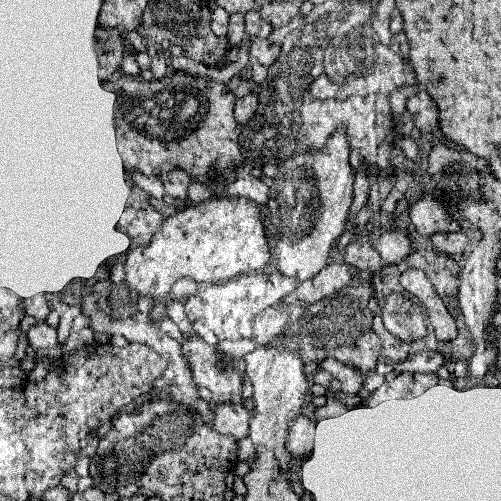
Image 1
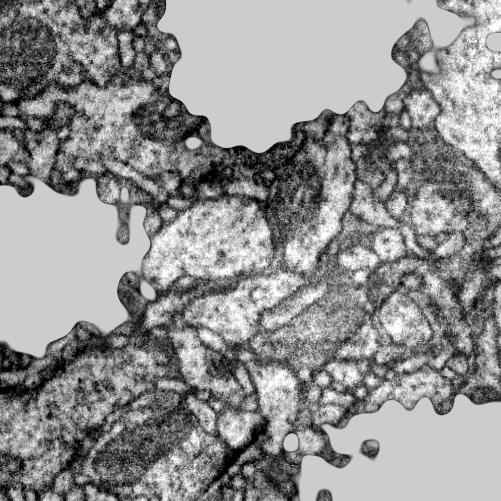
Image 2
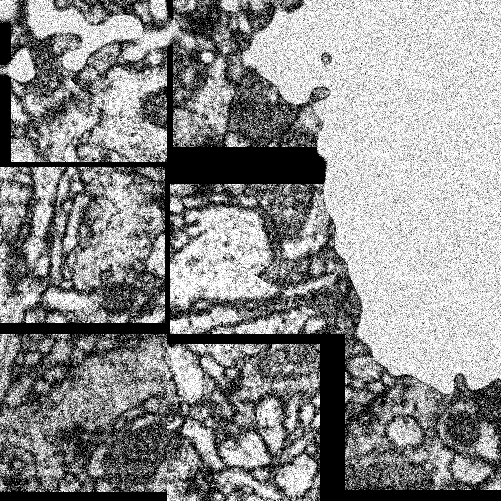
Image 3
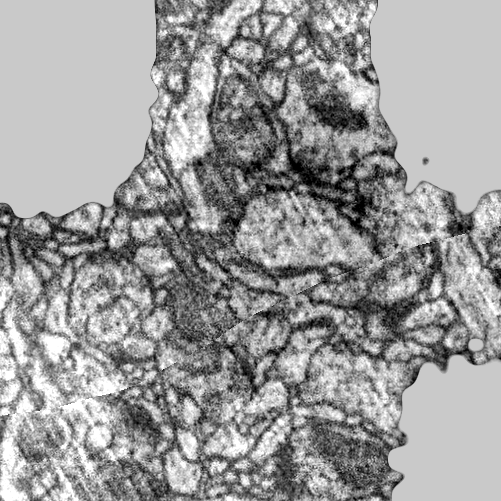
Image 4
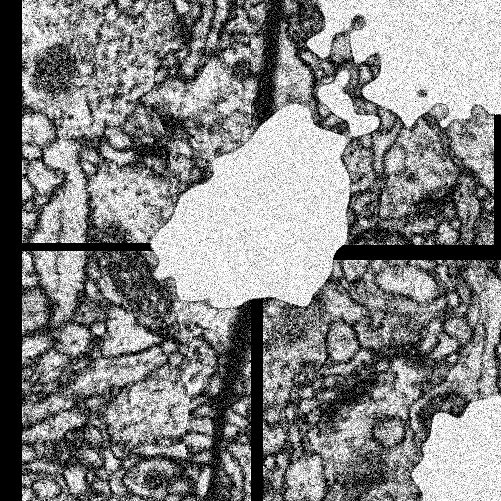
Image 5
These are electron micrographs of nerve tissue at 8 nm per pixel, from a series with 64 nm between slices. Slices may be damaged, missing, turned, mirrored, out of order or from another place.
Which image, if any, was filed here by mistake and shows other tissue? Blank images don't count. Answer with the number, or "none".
none

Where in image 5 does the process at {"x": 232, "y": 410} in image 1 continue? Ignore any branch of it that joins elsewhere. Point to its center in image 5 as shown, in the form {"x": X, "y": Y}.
{"x": 268, "y": 439}

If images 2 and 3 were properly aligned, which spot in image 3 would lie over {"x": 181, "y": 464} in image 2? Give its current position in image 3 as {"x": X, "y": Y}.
{"x": 177, "y": 483}

